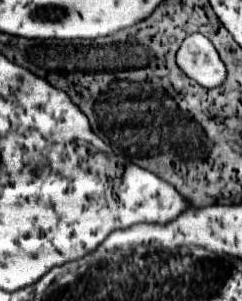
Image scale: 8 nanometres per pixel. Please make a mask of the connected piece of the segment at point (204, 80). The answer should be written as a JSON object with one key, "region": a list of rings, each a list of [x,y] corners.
{"region":[[[192,33],[182,41],[176,61],[180,69],[202,87],[218,87],[226,79],[226,67],[212,41],[202,33]]]}

